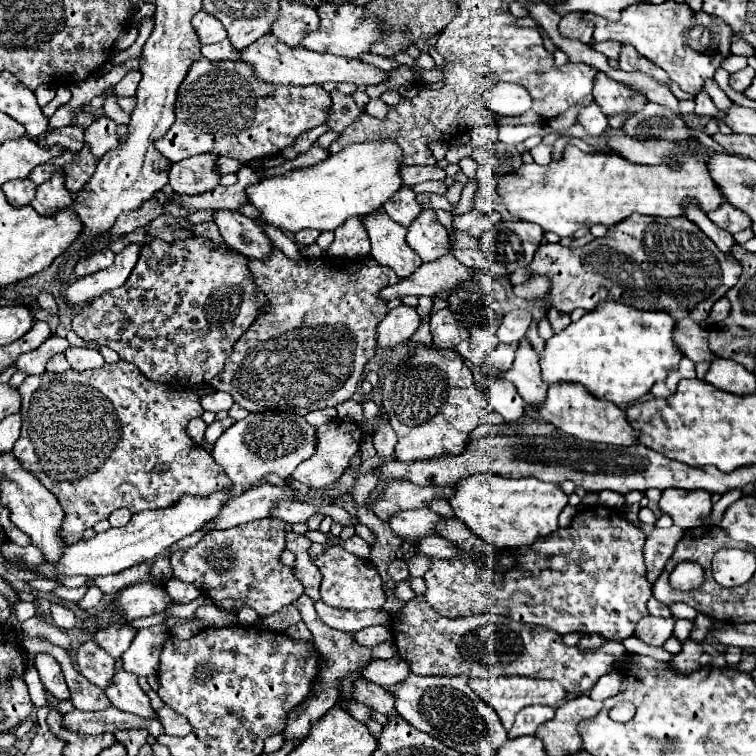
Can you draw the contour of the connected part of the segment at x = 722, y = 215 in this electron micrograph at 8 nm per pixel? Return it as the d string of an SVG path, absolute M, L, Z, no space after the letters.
M723 204L721 208L717 208L715 212L709 212L707 214L711 218L711 222L723 230L727 230L729 234L737 234L745 228L751 228L751 220L745 212L737 210L735 206L731 204Z

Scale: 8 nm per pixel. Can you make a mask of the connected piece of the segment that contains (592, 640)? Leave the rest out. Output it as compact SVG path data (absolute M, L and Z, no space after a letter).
M585 634L581 640L579 640L579 648L583 648L583 650L587 650L587 648L599 648L599 646L603 646L605 644L605 638L603 636L599 636L599 634Z

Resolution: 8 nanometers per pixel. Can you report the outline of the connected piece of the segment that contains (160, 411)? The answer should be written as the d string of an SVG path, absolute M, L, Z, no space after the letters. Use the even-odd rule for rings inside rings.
M119 360L83 372L69 370L61 374L43 372L39 376L27 376L19 392L23 396L23 428L13 454L63 506L65 518L59 536L63 536L65 544L79 542L87 528L109 518L117 508L127 508L131 512L159 510L177 504L185 494L211 496L211 492L225 492L231 488L231 480L227 480L223 468L219 468L213 456L185 432L189 420L205 412L199 404L199 396L185 388L151 382L129 362Z

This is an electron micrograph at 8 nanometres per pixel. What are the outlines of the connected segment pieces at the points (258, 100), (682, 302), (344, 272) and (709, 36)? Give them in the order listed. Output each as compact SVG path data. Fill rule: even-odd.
M201 58L191 64L183 84L179 86L179 96L175 102L175 122L171 130L155 142L155 148L171 162L185 160L189 156L207 152L215 156L229 156L241 164L251 164L253 160L279 156L287 146L295 144L301 132L307 132L319 124L325 124L331 112L331 96L321 86L277 86L259 80L247 64L237 62L213 62Z
M639 214L609 228L603 238L593 240L583 248L571 250L561 244L539 246L527 268L551 278L553 288L547 298L547 308L557 308L561 312L583 308L585 312L591 312L599 302L615 300L653 312L665 312L665 306L671 306L671 312L667 314L675 320L687 316L703 320L703 310L711 310L741 276L739 262L733 256L719 252L719 248L715 248L687 216L657 218Z
M279 248L271 252L269 260L249 260L257 290L267 294L269 306L255 318L255 324L247 328L227 364L215 380L209 384L215 390L227 392L233 400L243 406L247 412L295 412L309 414L313 410L337 406L343 400L349 400L359 384L365 364L375 356L375 330L377 324L389 312L387 300L379 298L379 292L397 282L397 276L391 268L381 266L371 256L361 262L345 262L341 258L301 258L291 260Z
M633 4L621 12L619 22L609 22L595 14L587 14L585 20L595 22L593 38L597 42L631 42L641 56L649 58L653 64L663 68L669 74L669 78L675 80L681 86L681 90L691 96L697 96L703 90L705 80L713 78L713 74L721 68L723 58L731 54L729 46L733 30L717 16L709 16L701 10L693 12L687 4Z

